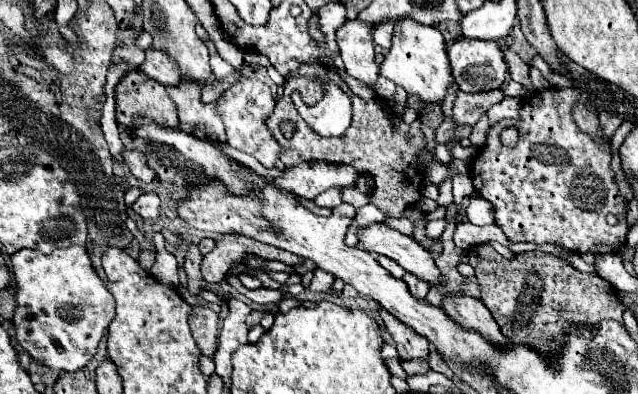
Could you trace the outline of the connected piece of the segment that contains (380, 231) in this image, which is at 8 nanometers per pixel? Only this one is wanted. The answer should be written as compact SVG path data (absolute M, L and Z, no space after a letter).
M374 224L360 230L360 246L368 252L376 252L396 260L406 272L424 280L428 286L438 286L442 274L434 264L434 258L412 236L404 236L386 224Z

